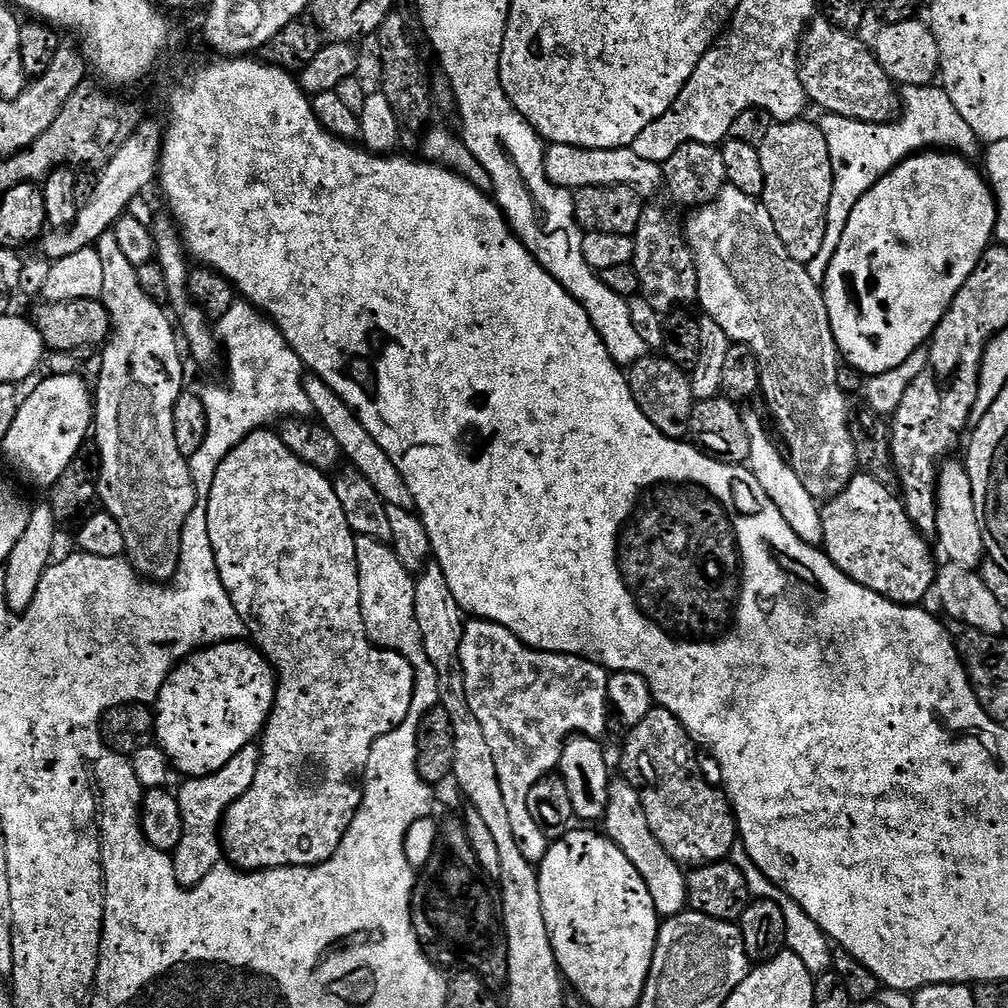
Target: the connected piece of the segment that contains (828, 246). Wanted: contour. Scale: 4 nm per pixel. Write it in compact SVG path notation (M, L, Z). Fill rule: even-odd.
M943 86L905 87L902 92L902 115L886 124L871 124L831 114L821 117L818 123L826 134L826 146L830 146L830 162L834 170L828 229L819 259L824 266L832 261L832 255L838 250L846 222L856 203L890 170L925 150L947 150L965 158L976 158L972 156L978 155L982 149L978 134L974 134L974 130L970 130L970 122L958 114Z

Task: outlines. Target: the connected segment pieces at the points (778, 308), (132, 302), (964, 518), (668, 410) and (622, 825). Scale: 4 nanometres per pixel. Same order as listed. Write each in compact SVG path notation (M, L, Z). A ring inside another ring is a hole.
M725 186L712 203L697 207L689 216L692 217L688 220L688 228L686 224L686 239L692 249L692 255L696 257L696 273L699 276L700 290L698 304L699 307L704 307L703 315L722 326L722 330L729 336L732 344L746 345L760 359L760 392L762 397L764 396L765 402L768 403L768 408L772 411L772 416L776 419L781 434L784 435L782 444L790 457L793 470L798 474L798 478L802 478L802 486L806 486L806 490L817 502L835 500L836 496L842 494L842 490L846 490L848 483L858 475L858 465L856 463L856 443L852 437L850 411L848 412L850 400L838 388L838 353L834 334L830 330L830 318L826 310L824 294L817 277L815 280L808 273L809 269L805 265L794 262L794 258L790 258L790 250L786 250L786 246L782 246L782 238L778 238L778 230L774 230L774 222L770 218L770 214L755 196L747 196L742 194L742 190Z
M115 231L102 234L98 251L102 258L102 299L112 319L112 331L102 348L104 361L100 364L100 377L96 384L94 380L94 444L100 449L98 500L103 511L112 515L121 527L127 559L141 577L149 582L172 582L180 571L184 523L197 501L189 457L178 450L174 438L174 406L181 392L185 391L185 357L180 356L182 344L173 317L161 304L154 302L146 290L142 290L142 282L136 273L137 265L126 258Z
M956 458L941 463L940 474L936 477L936 535L940 548L945 552L947 563L963 568L979 569L985 559L984 535L974 506L974 486L963 463ZM949 463L949 464L948 464Z
M649 354L640 359L637 364L631 365L627 369L626 375L634 402L638 402L642 414L646 414L646 418L650 418L650 422L654 422L654 426L658 426L658 430L662 430L662 434L666 434L666 438L684 440L692 427L692 411L697 405L697 401L692 397L692 382L689 373L674 366L674 362L670 362L668 357L663 354Z
M613 779L602 821L602 832L616 843L618 850L622 850L626 858L630 858L634 870L642 874L642 882L646 882L646 890L650 890L656 913L661 918L677 916L688 908L688 878L685 869L674 858L670 858L662 842L654 838L654 830L650 830L650 822L646 822L646 810L642 810L642 798L628 780Z

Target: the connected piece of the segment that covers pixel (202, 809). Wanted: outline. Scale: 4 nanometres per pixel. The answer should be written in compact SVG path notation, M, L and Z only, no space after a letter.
M253 742L242 746L222 770L209 776L194 776L183 781L184 785L178 788L178 799L182 810L184 833L182 842L178 842L176 851L172 856L172 865L176 871L178 882L183 888L193 888L200 884L222 862L224 846L222 843L222 825L228 807L235 800L242 798L250 786L254 786L254 776L258 774L260 765L260 745Z

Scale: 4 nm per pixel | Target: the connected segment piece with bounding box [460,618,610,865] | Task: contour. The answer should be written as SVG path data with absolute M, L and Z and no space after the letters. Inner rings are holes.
M475 618L465 623L460 657L470 710L482 726L482 734L486 734L490 754L494 754L494 766L498 770L498 782L502 786L506 810L510 813L514 838L517 839L525 858L532 864L539 865L540 860L546 858L550 842L546 834L538 830L538 822L530 818L530 790L534 790L534 782L559 769L564 743L568 739L580 733L593 738L603 737L603 732L608 728L608 716L610 717L610 673L607 668L593 660L587 660L585 656L567 656L561 652L540 652L537 648L529 648L510 630L491 624L489 620Z

